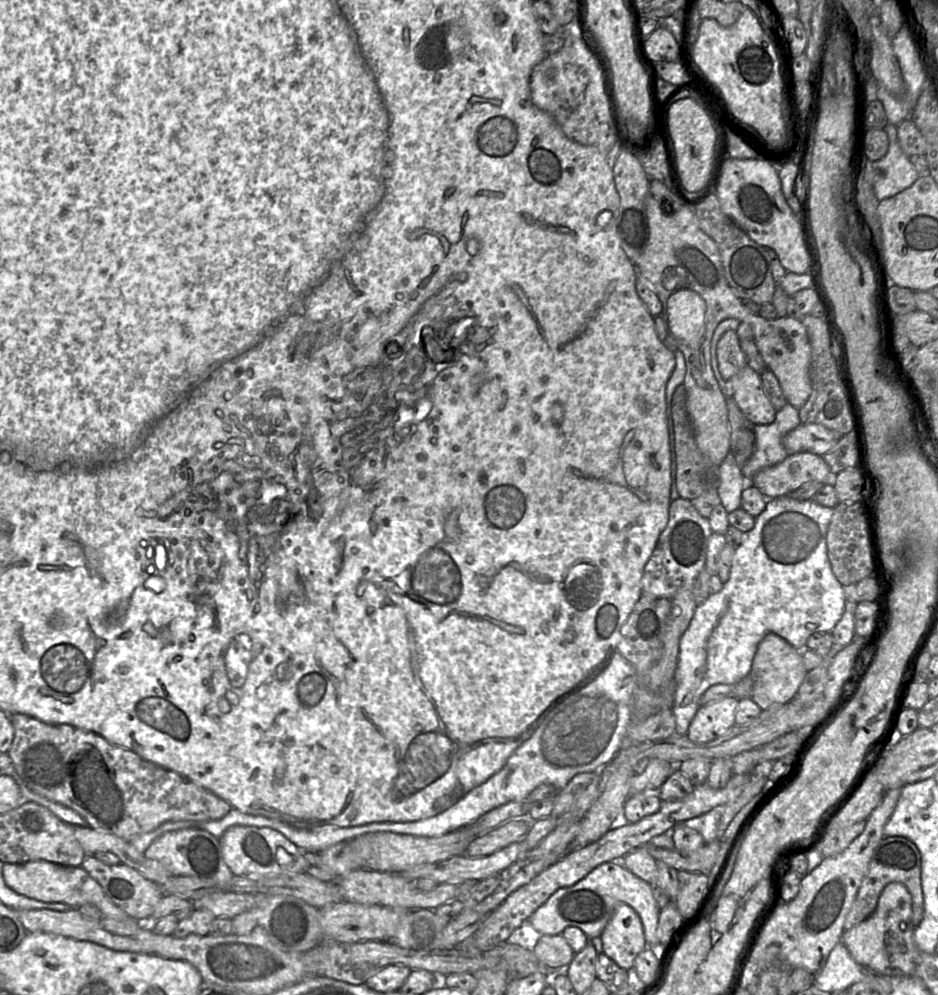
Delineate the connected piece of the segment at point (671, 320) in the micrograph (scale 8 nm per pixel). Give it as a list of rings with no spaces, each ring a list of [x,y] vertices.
[[[681,289],[667,303],[668,327],[676,341],[699,347],[706,327],[706,304],[693,290]]]

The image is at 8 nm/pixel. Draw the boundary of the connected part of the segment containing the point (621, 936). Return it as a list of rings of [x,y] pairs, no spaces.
[[[619,905],[615,909],[611,919],[609,920],[608,924],[601,933],[600,938],[603,944],[603,954],[612,959],[621,968],[627,971],[632,971],[633,977],[633,967],[635,959],[639,953],[641,953],[644,949],[647,948],[643,925],[640,917],[635,912],[635,910],[629,907],[628,905]]]

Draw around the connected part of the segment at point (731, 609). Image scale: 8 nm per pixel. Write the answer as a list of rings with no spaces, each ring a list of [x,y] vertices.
[[[789,495],[780,496],[774,499],[768,499],[764,511],[755,518],[754,527],[748,532],[743,532],[742,543],[735,549],[728,581],[724,583],[724,586],[720,592],[711,594],[702,604],[697,606],[692,620],[687,630],[681,636],[679,642],[678,662],[674,675],[676,689],[672,707],[676,720],[676,734],[687,735],[689,724],[699,708],[700,698],[710,686],[715,684],[735,685],[744,677],[749,675],[758,646],[768,633],[772,632],[777,634],[785,639],[794,648],[802,651],[806,649],[807,640],[811,635],[816,632],[831,632],[835,628],[836,624],[843,615],[847,600],[844,586],[835,577],[827,555],[826,535],[832,514],[833,508],[822,506],[814,500],[800,501],[790,497]]]

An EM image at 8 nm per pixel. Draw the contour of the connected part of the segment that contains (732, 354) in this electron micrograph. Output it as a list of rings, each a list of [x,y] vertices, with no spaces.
[[[726,331],[716,348],[719,372],[725,381],[730,380],[742,368],[748,366],[748,358],[740,347],[735,331]]]

